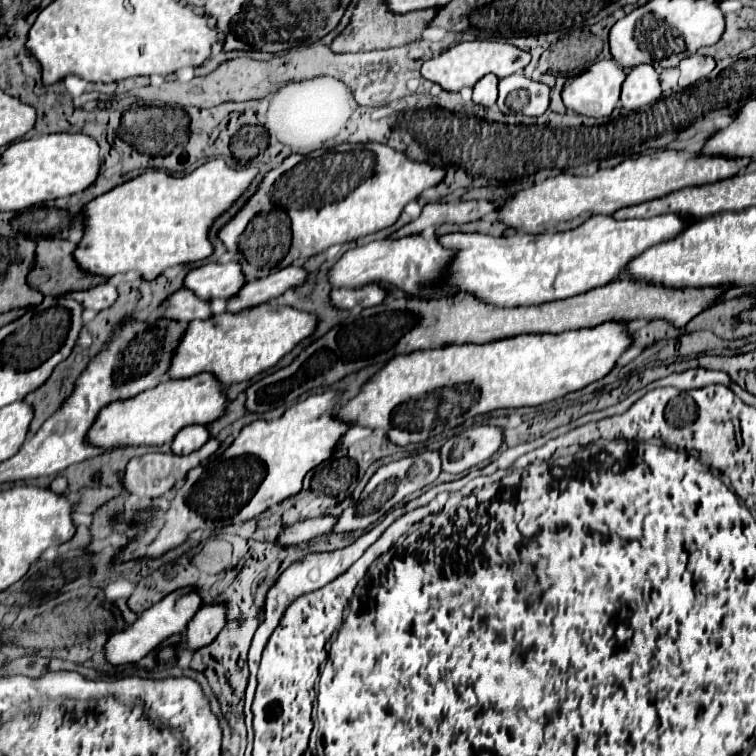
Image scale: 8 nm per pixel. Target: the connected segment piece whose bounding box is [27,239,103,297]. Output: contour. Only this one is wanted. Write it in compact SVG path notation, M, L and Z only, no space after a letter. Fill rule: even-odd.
M41 239L35 249L35 263L29 271L29 287L47 297L57 297L67 291L81 291L103 283L101 277L91 277L79 271L73 261L75 243L63 239ZM71 275L71 277L55 277Z

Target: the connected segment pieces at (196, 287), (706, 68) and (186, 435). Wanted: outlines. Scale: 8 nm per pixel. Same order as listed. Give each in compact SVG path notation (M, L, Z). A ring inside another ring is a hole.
M231 261L231 263L207 263L197 269L191 269L185 279L183 287L193 289L197 297L203 301L213 301L213 299L229 299L233 297L243 285L243 273L241 265Z
M691 55L689 59L679 63L681 75L679 75L679 85L689 87L697 83L699 79L707 77L715 69L715 61L711 57L701 57L701 55Z
M187 425L177 433L173 439L173 453L177 455L187 455L197 451L201 445L205 445L209 439L209 431L205 425Z

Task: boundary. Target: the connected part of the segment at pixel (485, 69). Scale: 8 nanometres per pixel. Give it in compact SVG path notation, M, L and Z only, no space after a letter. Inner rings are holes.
M476 39L459 43L447 51L443 51L441 55L425 61L425 65L421 67L421 75L425 79L441 85L445 91L461 91L463 87L473 87L487 73L493 73L499 79L519 73L529 65L529 61L531 61L531 53L523 51L515 45L494 39Z

